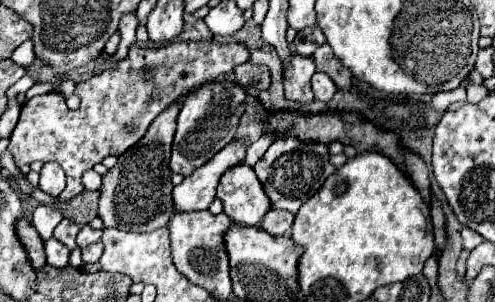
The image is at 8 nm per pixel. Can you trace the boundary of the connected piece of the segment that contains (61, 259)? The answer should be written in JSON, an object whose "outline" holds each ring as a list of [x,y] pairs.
{"outline":[[[51,238],[45,240],[45,254],[47,254],[47,264],[55,268],[67,268],[69,266],[69,248],[65,244],[59,244],[59,240]]]}

